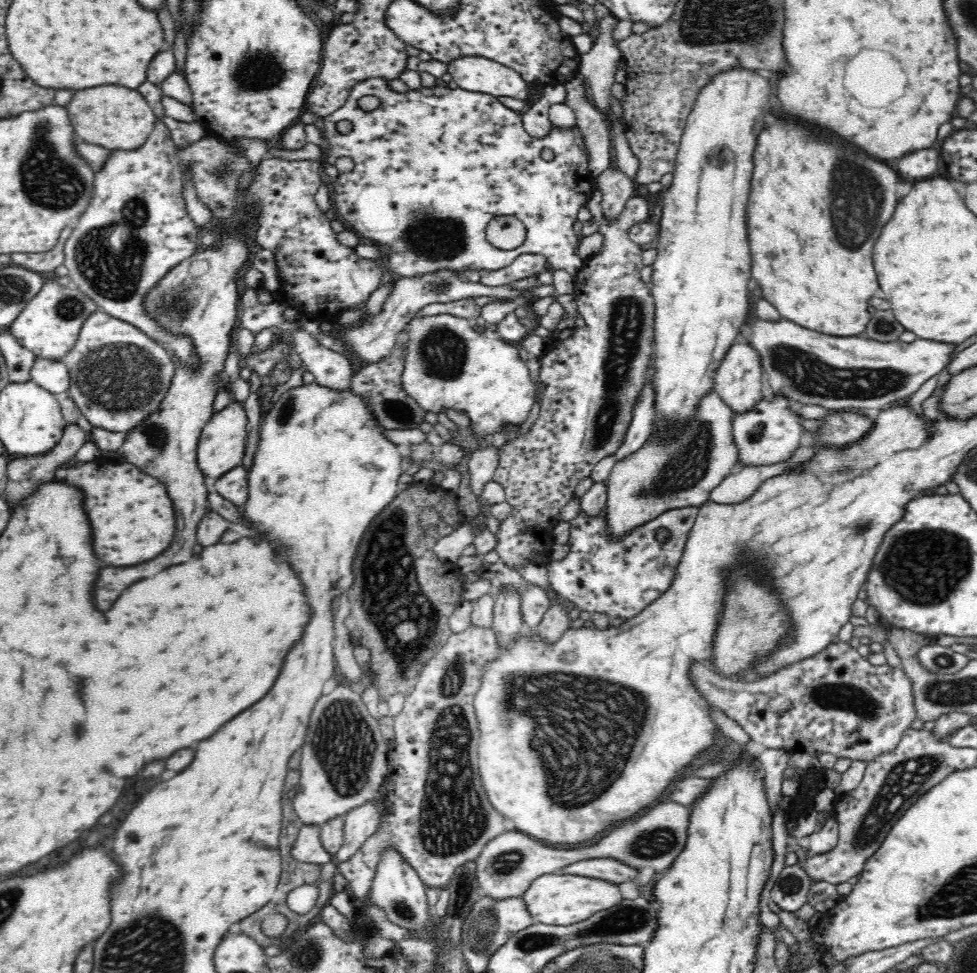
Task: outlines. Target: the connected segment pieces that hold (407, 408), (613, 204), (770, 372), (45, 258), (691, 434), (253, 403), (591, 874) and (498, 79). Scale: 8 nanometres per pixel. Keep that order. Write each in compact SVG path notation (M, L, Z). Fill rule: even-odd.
M402 330L400 340L394 346L390 356L382 358L379 362L368 362L352 375L351 389L369 402L369 407L375 419L388 430L410 430L419 428L427 410L410 396L402 386L402 373L405 369L405 354L407 351L407 330Z
M613 166L595 177L602 191L604 221L615 221L623 213L627 201L632 197L636 184L632 179Z
M754 318L749 326L745 326L741 337L748 340L760 353L761 366L768 376L768 384L775 394L782 394L797 405L815 404L824 408L864 408L878 412L896 402L906 401L914 394L922 382L930 380L938 372L942 372L948 362L955 356L957 345L946 342L877 342L861 336L839 337L838 335L818 334L814 330L806 330L788 320L766 321Z
M68 225L60 233L60 238L52 250L34 253L9 254L10 264L24 267L32 271L50 272L62 266L64 262L63 248L66 240L73 230L73 225Z
M714 392L699 402L695 419L687 426L679 439L671 443L658 443L651 435L645 445L633 455L617 462L607 478L606 533L610 541L623 539L636 527L640 528L666 511L682 507L700 507L708 502L710 493L728 475L738 469L738 449L732 437L733 410Z
M247 370L245 374L248 381L251 383L251 391L248 400L243 402L248 417L248 438L246 440L246 450L241 465L246 469L246 474L248 474L253 463L254 455L258 450L259 434L263 423L263 408L260 406L260 399L258 398L258 396L260 396L260 394L258 394L258 388L260 388L260 376L258 372L255 370Z
M594 858L594 860L582 860L572 866L566 866L560 870L560 875L576 874L576 876L588 876L588 878L602 878L614 884L630 882L638 876L639 870L634 870L618 860L610 858Z
M460 57L448 66L448 73L462 90L508 97L520 101L529 98L526 83L518 71L484 57Z

